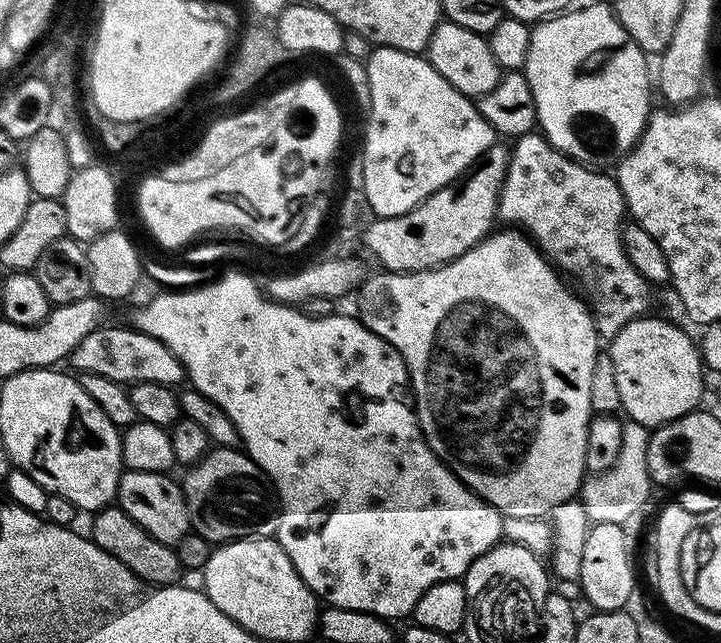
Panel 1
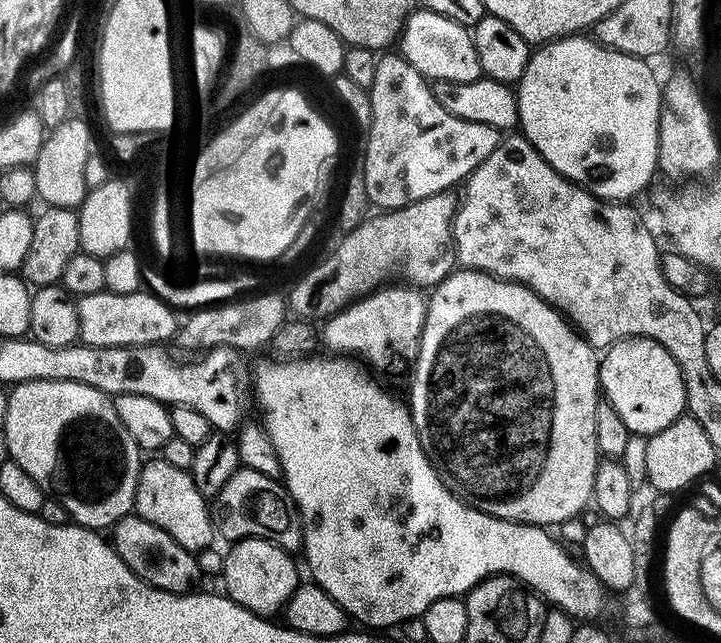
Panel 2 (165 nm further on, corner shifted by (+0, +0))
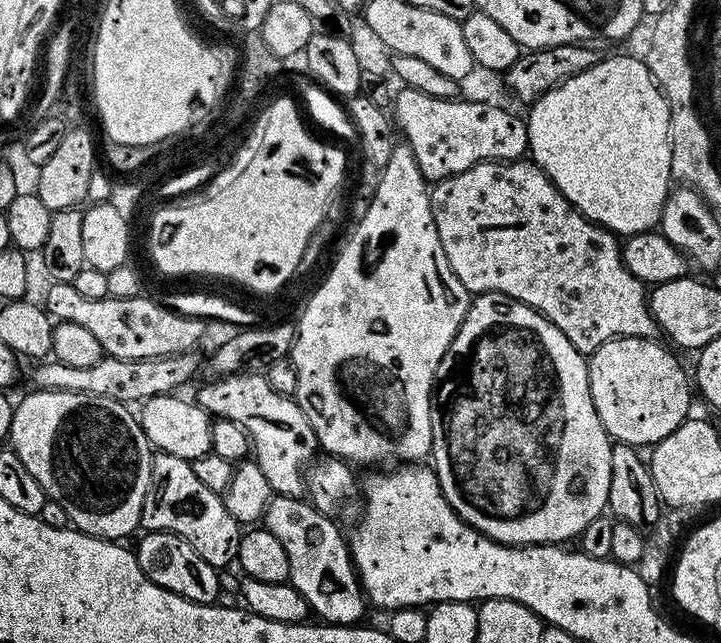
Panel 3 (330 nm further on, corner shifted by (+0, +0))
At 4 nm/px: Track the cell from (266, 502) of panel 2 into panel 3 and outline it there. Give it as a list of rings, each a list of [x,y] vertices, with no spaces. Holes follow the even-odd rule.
[[[273,495],[266,507],[262,517],[263,527],[268,529],[278,542],[282,542],[282,550],[286,550],[290,570],[288,571],[288,580],[306,598],[309,609],[316,612],[321,621],[338,624],[341,626],[352,626],[364,616],[366,609],[366,597],[363,588],[360,587],[360,577],[356,574],[356,567],[352,565],[352,555],[350,553],[349,543],[346,536],[343,536],[336,527],[337,521],[324,516],[316,509],[311,502],[300,496],[281,496]]]

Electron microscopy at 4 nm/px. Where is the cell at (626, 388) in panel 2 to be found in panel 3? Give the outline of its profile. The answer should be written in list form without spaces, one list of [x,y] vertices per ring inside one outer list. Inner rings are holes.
[[[619,336],[616,340],[598,346],[587,357],[588,381],[590,382],[590,398],[594,402],[594,410],[598,410],[598,418],[608,431],[613,441],[622,444],[651,444],[655,446],[659,440],[666,438],[682,421],[689,419],[688,407],[694,400],[694,392],[690,387],[690,376],[684,373],[682,365],[676,361],[675,351],[667,352],[655,339],[643,340]]]

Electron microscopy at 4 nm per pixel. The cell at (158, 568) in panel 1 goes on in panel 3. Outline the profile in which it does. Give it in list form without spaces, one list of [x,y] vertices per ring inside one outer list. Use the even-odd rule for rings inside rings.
[[[144,532],[141,537],[134,545],[136,561],[154,586],[162,586],[162,590],[170,590],[195,604],[214,604],[221,599],[218,569],[210,566],[190,542],[173,532]]]

